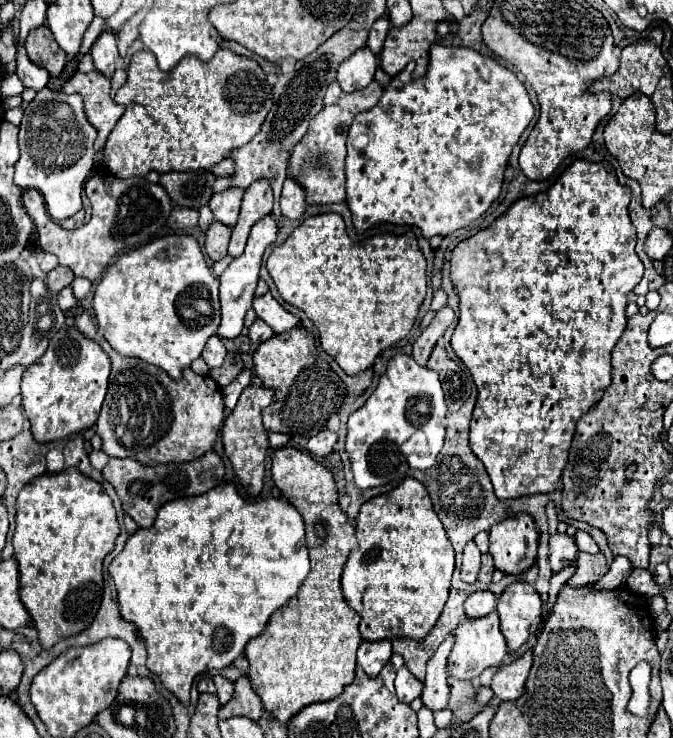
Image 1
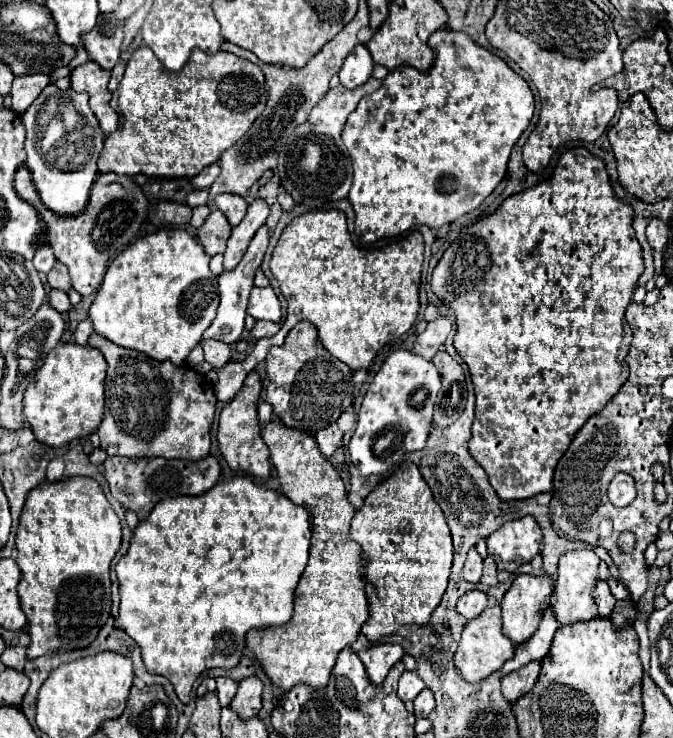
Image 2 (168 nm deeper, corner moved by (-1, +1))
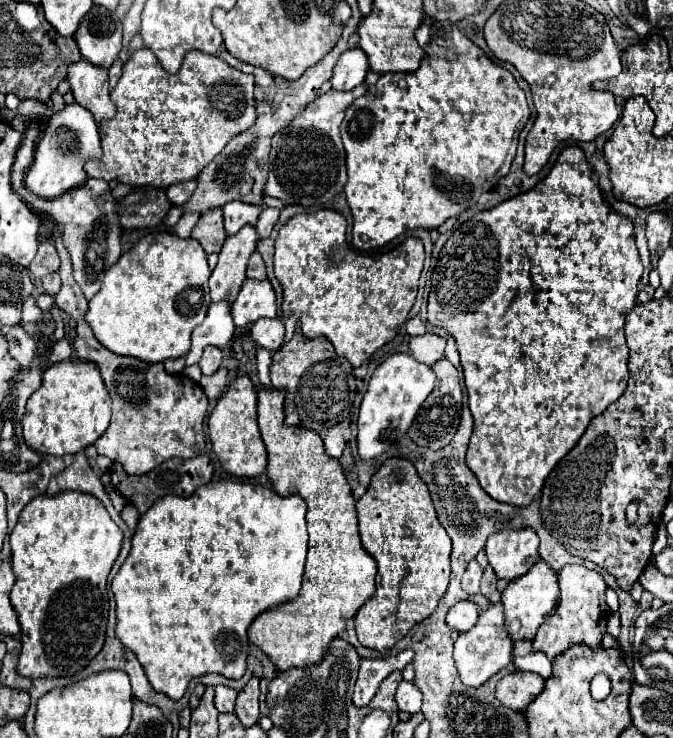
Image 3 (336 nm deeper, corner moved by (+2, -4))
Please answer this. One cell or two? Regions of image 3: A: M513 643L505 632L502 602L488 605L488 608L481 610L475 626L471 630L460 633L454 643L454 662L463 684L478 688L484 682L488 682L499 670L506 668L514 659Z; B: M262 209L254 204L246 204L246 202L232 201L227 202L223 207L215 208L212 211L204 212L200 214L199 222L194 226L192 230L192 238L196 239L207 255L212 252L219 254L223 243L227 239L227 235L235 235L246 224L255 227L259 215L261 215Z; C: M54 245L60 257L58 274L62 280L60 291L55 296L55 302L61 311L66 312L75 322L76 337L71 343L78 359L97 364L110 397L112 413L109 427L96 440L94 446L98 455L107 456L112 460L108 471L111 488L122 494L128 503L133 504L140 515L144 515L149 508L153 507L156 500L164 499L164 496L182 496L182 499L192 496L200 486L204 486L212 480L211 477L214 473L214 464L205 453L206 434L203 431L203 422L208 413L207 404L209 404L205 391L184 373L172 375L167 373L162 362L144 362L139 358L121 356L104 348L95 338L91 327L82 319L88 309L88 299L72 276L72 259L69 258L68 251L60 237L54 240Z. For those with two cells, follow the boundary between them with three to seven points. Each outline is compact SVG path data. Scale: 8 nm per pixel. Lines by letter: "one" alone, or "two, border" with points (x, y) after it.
A: one
B: two, border (222, 207), (223, 227), (228, 234)
C: two, border (204, 452), (188, 459), (171, 457), (139, 474), (129, 474), (117, 462), (112, 463)

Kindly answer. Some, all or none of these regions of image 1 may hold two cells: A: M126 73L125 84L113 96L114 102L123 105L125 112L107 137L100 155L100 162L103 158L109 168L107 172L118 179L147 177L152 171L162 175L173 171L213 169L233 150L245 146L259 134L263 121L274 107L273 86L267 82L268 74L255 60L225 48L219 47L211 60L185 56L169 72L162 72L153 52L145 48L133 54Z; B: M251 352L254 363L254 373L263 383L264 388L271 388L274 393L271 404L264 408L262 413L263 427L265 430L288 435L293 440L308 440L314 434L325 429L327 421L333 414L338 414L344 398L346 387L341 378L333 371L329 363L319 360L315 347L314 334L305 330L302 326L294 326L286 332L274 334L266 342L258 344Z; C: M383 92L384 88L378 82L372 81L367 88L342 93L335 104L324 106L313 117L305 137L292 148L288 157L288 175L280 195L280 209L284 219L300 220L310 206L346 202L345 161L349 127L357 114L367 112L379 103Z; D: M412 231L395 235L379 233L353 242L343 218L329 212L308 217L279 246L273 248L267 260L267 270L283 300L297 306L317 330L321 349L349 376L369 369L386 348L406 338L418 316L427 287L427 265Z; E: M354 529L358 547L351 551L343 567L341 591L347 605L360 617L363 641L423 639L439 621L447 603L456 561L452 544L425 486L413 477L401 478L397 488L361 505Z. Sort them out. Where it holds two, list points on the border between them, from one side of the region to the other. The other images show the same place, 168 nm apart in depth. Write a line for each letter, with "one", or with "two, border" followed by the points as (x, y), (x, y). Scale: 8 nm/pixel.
A: one
B: one
C: two, border (288, 175), (294, 177), (304, 188), (304, 200), (307, 206)
D: one
E: one

